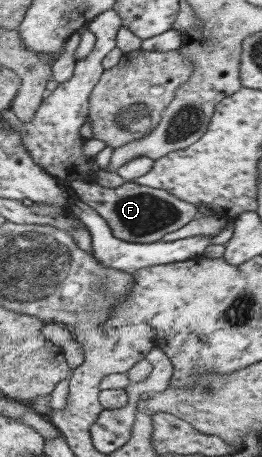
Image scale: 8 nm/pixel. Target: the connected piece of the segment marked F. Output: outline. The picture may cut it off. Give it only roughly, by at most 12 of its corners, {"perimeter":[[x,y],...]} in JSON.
{"perimeter":[[73,181],[67,190],[115,239],[161,241],[197,207],[126,181]]}

